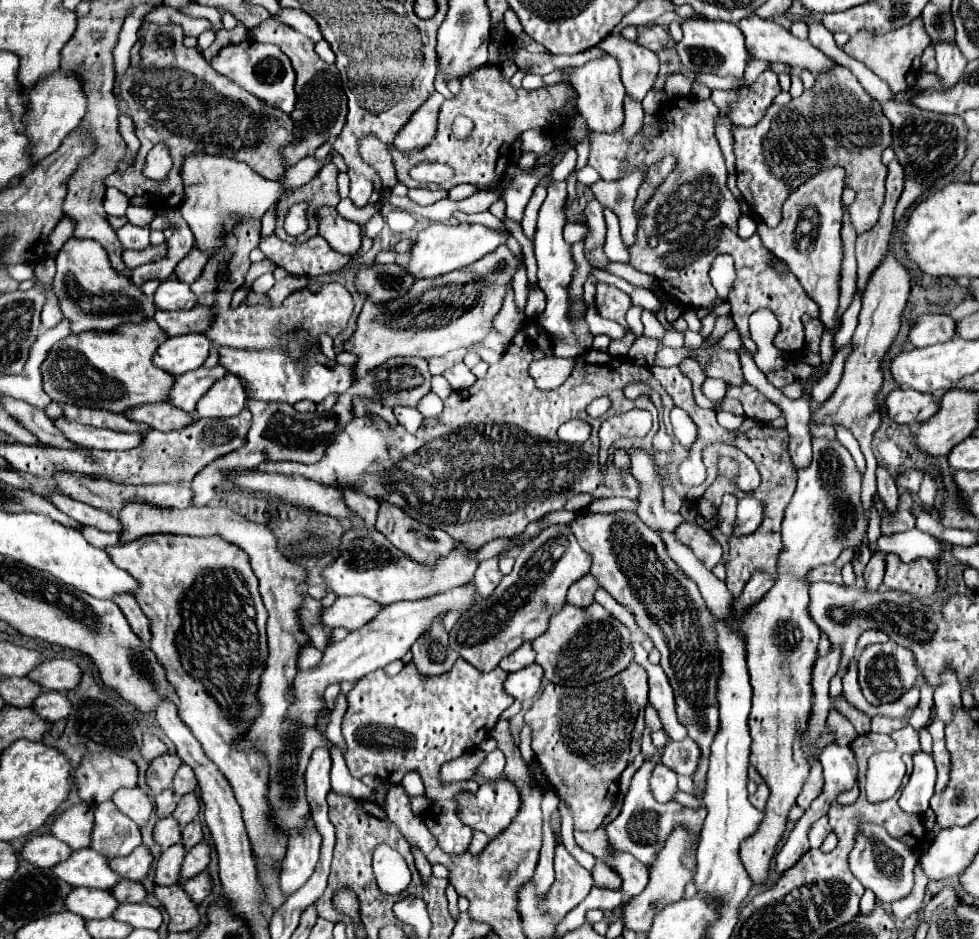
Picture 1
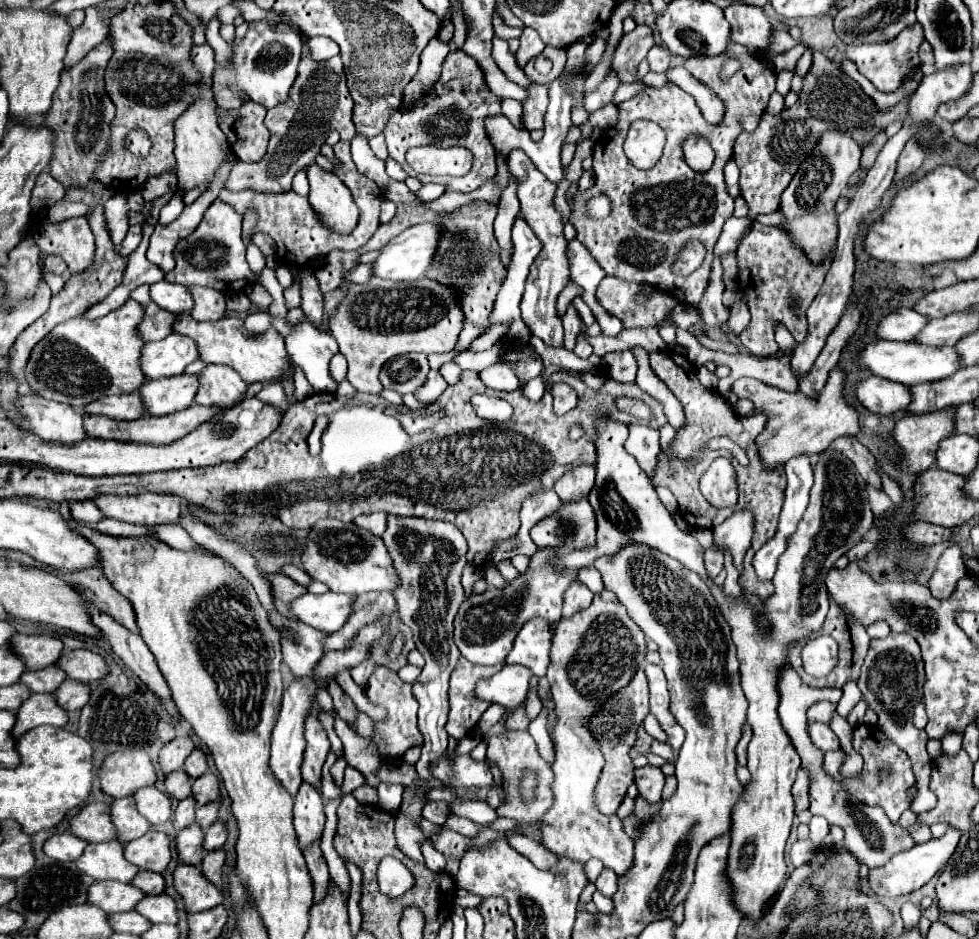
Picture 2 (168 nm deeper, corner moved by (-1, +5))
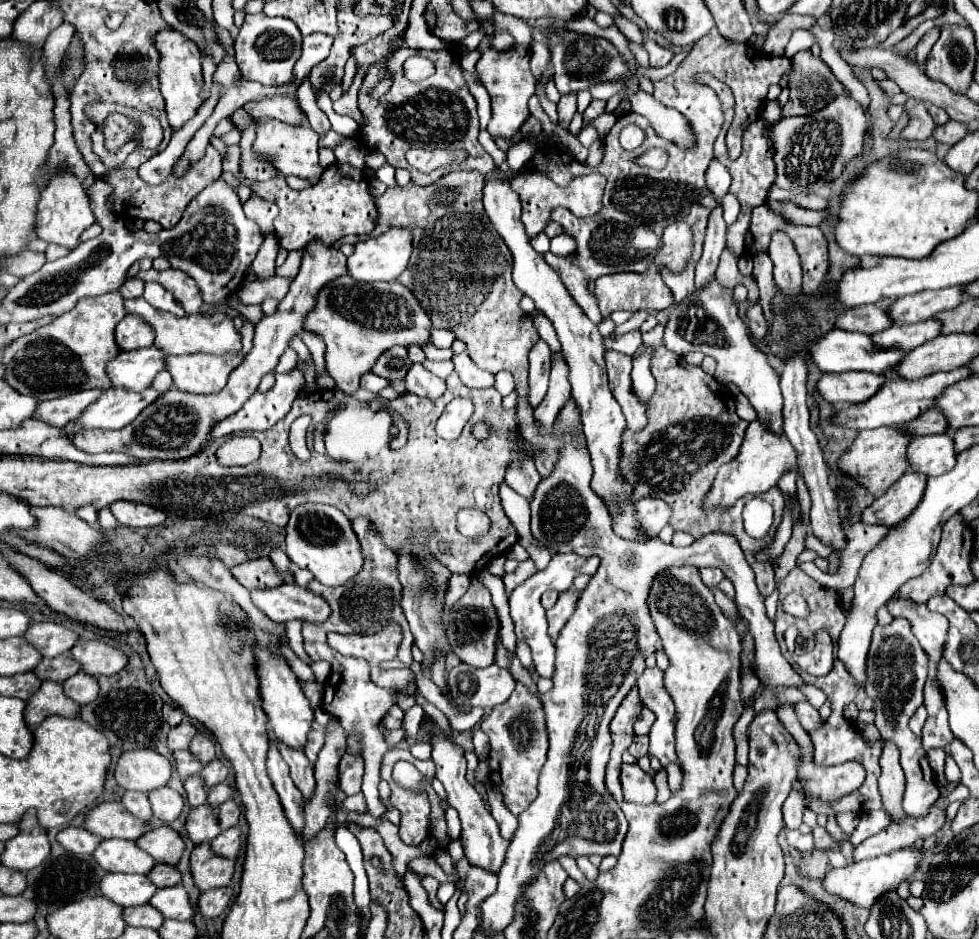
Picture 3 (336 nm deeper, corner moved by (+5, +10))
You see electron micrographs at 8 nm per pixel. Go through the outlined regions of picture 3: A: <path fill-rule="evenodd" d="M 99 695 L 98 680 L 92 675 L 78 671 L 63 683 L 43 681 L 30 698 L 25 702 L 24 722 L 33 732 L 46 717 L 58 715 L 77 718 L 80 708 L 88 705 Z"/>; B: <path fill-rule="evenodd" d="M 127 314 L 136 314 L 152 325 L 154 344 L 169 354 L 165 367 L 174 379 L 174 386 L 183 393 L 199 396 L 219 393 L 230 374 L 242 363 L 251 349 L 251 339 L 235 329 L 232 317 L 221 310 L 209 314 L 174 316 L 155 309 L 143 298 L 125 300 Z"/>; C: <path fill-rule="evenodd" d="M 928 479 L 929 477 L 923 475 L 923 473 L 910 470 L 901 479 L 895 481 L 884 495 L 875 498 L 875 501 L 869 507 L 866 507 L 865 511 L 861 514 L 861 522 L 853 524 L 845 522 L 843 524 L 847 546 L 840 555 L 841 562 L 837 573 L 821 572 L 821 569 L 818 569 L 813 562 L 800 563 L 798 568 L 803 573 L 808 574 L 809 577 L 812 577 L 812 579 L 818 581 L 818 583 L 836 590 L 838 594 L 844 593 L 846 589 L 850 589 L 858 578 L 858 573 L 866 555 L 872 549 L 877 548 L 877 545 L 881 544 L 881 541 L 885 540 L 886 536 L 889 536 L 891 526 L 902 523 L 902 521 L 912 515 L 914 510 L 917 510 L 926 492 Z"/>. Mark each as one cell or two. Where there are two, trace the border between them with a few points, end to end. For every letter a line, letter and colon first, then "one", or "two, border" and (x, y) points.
A: two, border (62, 683), (61, 686), (65, 695), (80, 706)
B: two, border (244, 340), (238, 355), (209, 355), (203, 352), (191, 353), (189, 355), (169, 355)
C: two, border (861, 522), (884, 524), (890, 527)

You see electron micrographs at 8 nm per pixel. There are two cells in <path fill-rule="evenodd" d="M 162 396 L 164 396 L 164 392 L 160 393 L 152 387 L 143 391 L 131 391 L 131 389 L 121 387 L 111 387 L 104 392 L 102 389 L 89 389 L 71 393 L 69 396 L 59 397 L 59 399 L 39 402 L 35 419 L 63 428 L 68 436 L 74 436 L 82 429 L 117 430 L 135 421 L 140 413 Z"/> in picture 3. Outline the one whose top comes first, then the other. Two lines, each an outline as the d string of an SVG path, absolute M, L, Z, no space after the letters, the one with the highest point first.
M111 387L89 405L75 423L65 426L65 433L74 436L82 429L122 429L162 396L164 392L160 393L152 387L143 391Z
M89 389L59 399L39 402L35 419L64 429L65 426L75 423L102 393L102 389Z

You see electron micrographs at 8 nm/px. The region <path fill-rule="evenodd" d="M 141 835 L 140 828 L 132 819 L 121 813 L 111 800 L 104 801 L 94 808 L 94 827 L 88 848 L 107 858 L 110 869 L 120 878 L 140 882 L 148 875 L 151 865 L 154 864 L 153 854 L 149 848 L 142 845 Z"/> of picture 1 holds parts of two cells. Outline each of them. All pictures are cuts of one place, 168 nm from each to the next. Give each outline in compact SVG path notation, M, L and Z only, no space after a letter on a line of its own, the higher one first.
M111 800L94 808L94 827L88 846L107 860L122 858L142 844L140 828Z
M141 844L130 855L108 860L108 865L120 878L140 882L148 875L153 862L153 854L151 854L149 848Z

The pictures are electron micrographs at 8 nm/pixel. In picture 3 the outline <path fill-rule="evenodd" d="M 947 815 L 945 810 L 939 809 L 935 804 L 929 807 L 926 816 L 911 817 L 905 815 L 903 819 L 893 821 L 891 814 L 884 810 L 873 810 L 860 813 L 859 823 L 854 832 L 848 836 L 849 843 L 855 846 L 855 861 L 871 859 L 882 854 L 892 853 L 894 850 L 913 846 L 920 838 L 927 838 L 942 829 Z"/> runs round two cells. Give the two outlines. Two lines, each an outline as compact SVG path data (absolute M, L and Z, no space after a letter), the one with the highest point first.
M935 804L929 807L926 816L905 815L903 819L893 821L882 831L855 846L855 861L871 859L913 846L917 839L930 837L941 830L946 817L945 810L939 809Z
M884 810L860 813L858 826L856 826L854 832L848 836L849 843L857 846L859 843L862 843L862 841L868 839L868 837L888 827L890 823L893 823L891 814Z

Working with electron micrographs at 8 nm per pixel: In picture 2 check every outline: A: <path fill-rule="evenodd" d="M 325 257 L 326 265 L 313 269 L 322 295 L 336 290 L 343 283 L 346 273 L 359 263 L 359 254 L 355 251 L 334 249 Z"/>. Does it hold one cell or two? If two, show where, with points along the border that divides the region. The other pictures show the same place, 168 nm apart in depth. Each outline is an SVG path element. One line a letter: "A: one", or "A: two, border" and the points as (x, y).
A: one

